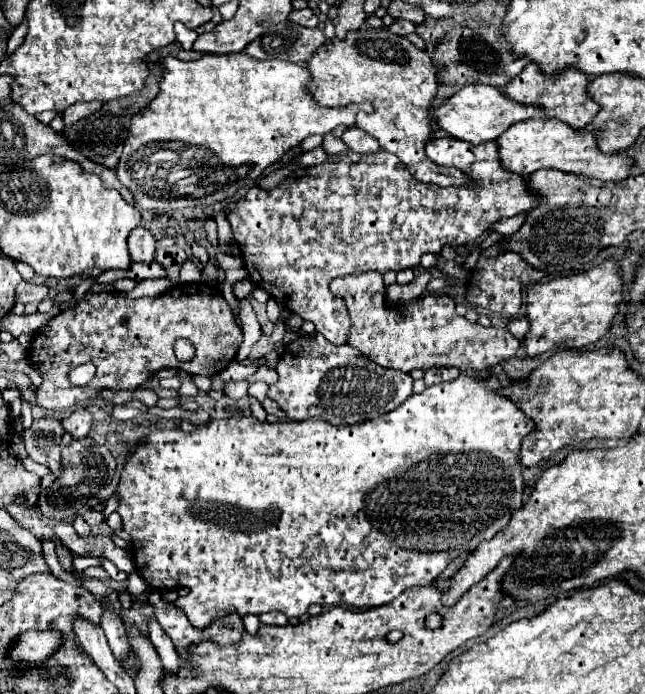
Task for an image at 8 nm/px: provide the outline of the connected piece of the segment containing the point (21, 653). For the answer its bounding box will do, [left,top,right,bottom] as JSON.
[11,632,61,662]

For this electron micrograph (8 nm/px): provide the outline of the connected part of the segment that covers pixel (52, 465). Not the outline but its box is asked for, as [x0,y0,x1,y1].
[23,418,63,472]

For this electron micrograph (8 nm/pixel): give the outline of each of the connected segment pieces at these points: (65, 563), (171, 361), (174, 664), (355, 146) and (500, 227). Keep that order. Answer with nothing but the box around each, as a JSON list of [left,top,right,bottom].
[[57,544,75,574],[31,282,243,410],[149,620,179,674],[341,128,381,154],[493,214,527,236]]

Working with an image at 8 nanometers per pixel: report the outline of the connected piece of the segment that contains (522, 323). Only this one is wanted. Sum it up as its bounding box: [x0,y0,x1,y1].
[509,318,529,344]

